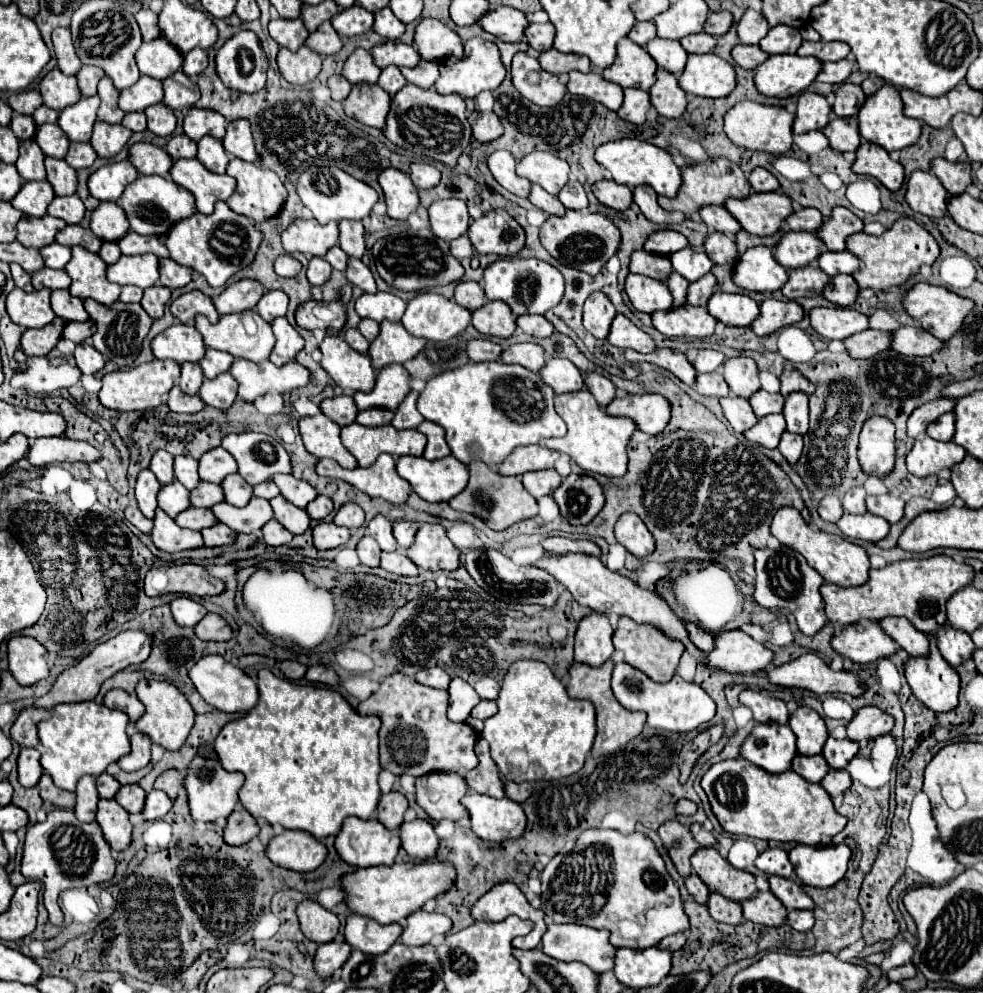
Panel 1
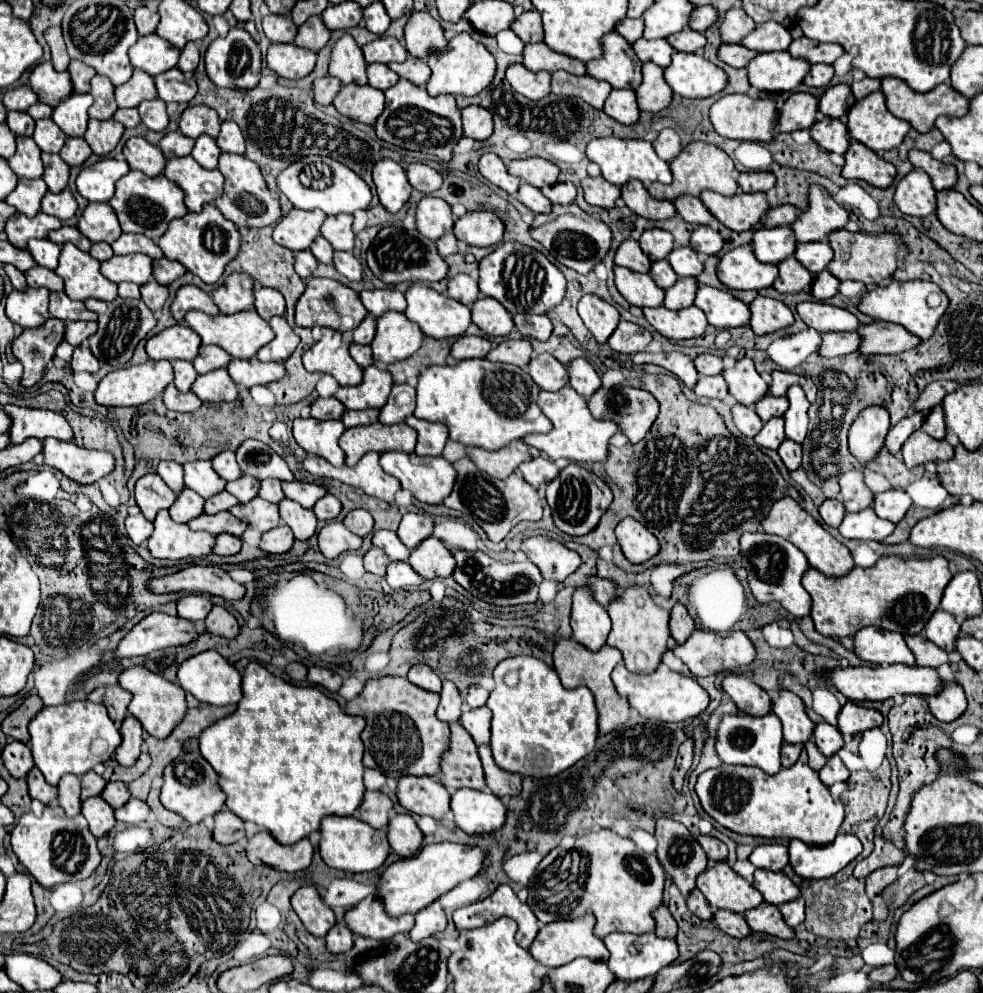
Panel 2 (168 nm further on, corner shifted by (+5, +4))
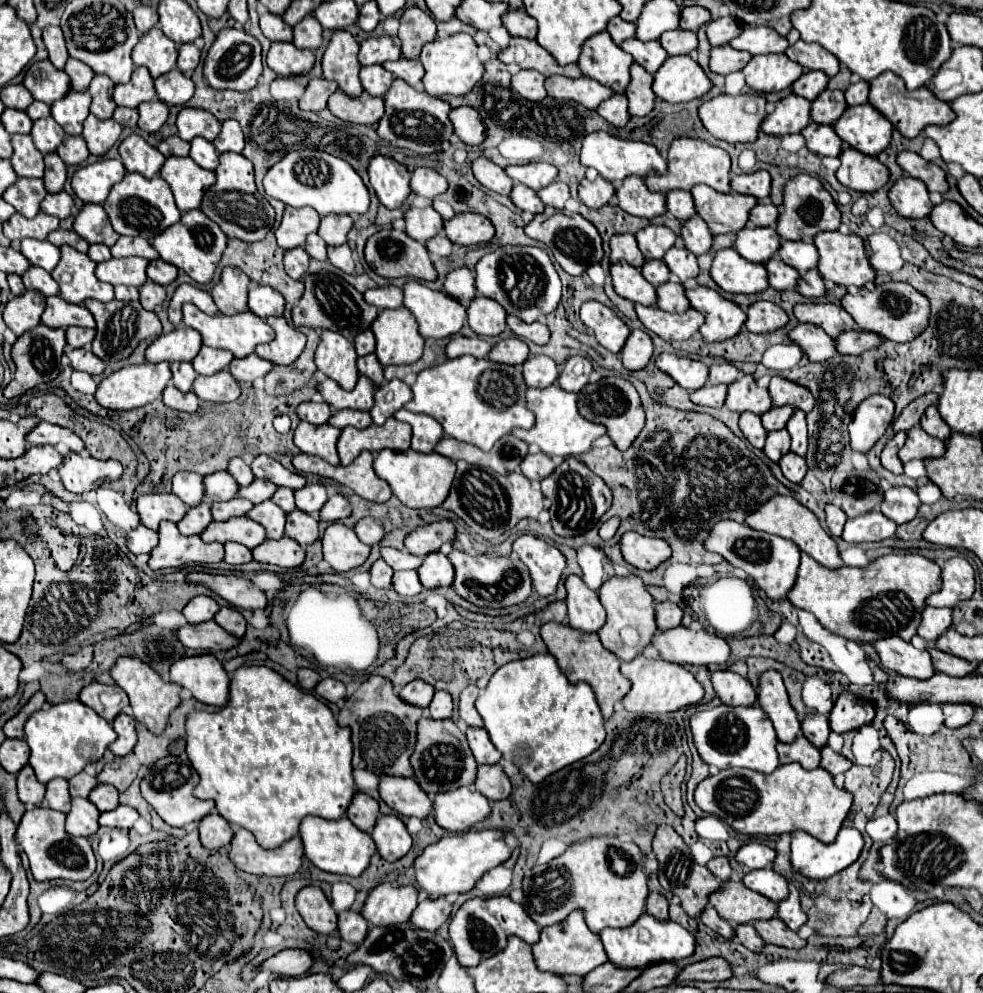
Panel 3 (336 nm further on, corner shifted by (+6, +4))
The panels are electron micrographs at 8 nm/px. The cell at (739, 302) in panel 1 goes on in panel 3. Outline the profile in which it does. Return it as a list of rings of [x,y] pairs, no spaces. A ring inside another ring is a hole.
[[[687,288],[685,296],[689,300],[689,306],[705,316],[705,324],[699,328],[699,332],[707,342],[723,342],[735,336],[747,320],[745,312],[735,302],[725,300],[711,288]]]

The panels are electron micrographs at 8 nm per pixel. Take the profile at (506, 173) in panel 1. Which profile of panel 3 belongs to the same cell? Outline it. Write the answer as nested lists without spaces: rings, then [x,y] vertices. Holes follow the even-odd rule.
[[[479,156],[477,160],[473,160],[473,176],[487,190],[497,192],[497,194],[503,194],[503,196],[509,196],[509,192],[513,188],[513,182],[505,174],[505,170],[499,168],[495,162],[491,162],[485,156]]]

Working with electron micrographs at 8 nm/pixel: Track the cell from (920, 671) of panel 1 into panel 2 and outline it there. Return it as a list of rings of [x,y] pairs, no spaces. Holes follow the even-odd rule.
[[[948,682],[940,696],[926,696],[926,702],[940,722],[952,722],[966,710],[966,696],[958,682]]]

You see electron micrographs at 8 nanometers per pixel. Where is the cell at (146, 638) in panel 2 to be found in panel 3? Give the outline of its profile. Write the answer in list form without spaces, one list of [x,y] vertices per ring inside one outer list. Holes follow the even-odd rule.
[[[203,622],[203,624],[185,624],[177,632],[183,646],[193,650],[231,650],[239,646],[241,638],[231,636],[223,630],[217,622]]]

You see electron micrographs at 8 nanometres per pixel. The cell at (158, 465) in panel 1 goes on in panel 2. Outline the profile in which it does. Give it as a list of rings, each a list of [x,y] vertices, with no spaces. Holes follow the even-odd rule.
[[[162,460],[160,464],[158,464],[158,470],[156,470],[158,474],[160,474],[160,478],[178,494],[182,488],[184,488],[184,480],[182,480],[182,464],[178,464],[178,462],[172,462],[172,460]]]

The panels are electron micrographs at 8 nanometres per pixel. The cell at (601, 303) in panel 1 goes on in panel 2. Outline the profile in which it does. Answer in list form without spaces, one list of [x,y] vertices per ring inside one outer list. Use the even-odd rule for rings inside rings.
[[[584,294],[578,302],[578,314],[598,342],[606,342],[620,322],[618,310],[596,294]]]

